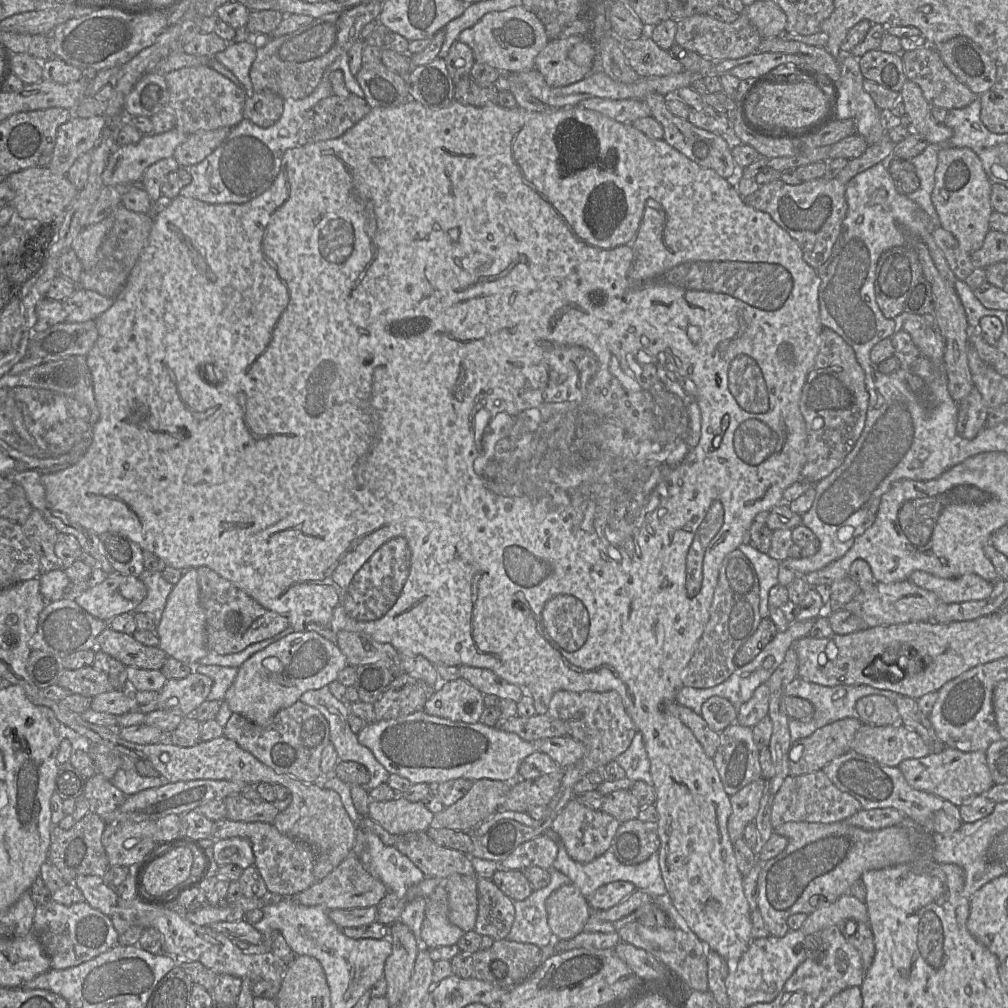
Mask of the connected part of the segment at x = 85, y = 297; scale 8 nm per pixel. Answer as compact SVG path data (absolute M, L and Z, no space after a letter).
M77 287L72 296L61 302L66 313L66 321L79 323L96 319L112 306L113 301L114 298Z

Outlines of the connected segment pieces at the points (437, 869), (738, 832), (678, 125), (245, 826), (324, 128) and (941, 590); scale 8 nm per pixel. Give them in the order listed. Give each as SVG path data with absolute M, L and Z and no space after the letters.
M426 832L400 835L394 845L426 877L445 880L453 874L476 876L469 856L434 843Z
M760 777L730 796L732 813L728 818L727 830L733 844L743 838L745 827L755 820L766 782L763 777Z
M658 93L648 94L644 98L644 102L651 110L651 116L663 127L664 141L700 167L712 169L724 179L734 181L741 169L737 167L731 155L732 142L730 141L730 134L729 136L720 136L696 127L687 119L673 115L666 106L665 98L665 96Z
M221 819L212 828L214 840L244 838L250 841L255 857L254 866L259 870L267 889L281 896L295 896L316 882L313 875L315 851L306 843L280 833L274 824L239 822Z
M334 94L320 100L304 115L298 133L298 144L338 138L364 118L371 110L364 98L350 94L341 98Z
M914 571L908 581L934 593L944 604L984 600L991 595L994 588L993 583L976 574L940 578L924 571Z

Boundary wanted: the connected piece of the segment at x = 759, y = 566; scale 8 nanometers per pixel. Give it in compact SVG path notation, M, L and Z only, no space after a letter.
M742 543L739 549L753 564L759 579L760 615L762 618L769 617L769 593L770 589L779 583L780 562L747 543Z

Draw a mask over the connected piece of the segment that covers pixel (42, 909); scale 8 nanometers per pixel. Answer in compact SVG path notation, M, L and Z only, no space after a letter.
M55 901L36 905L32 934L50 959L51 969L77 966L107 952L118 944L119 933L111 918L86 901L63 905Z

